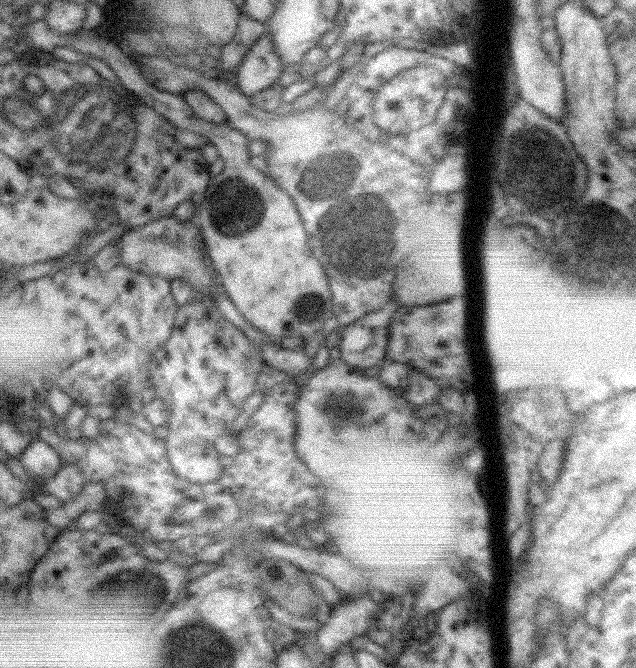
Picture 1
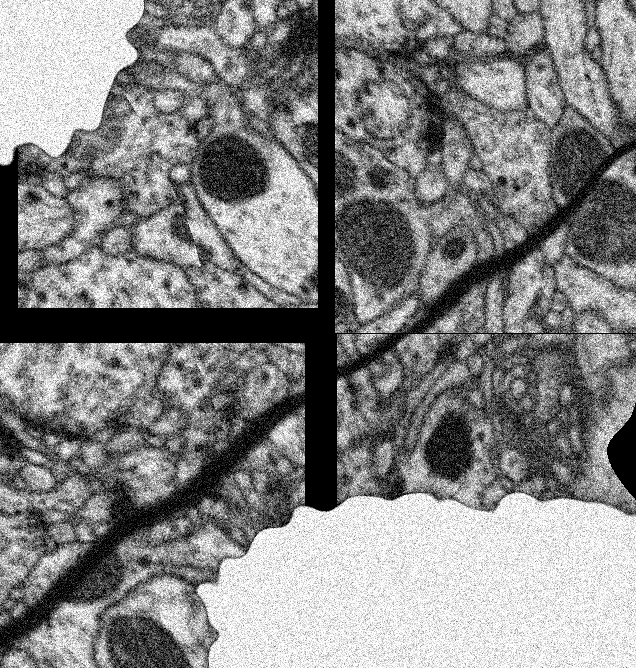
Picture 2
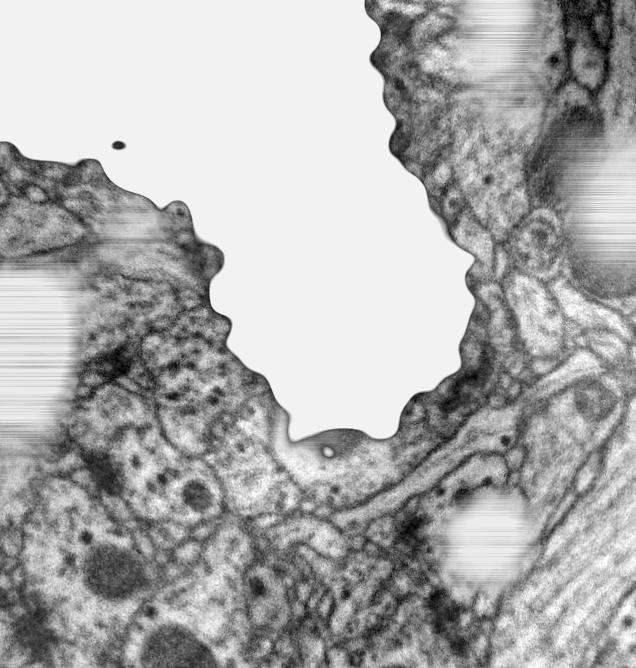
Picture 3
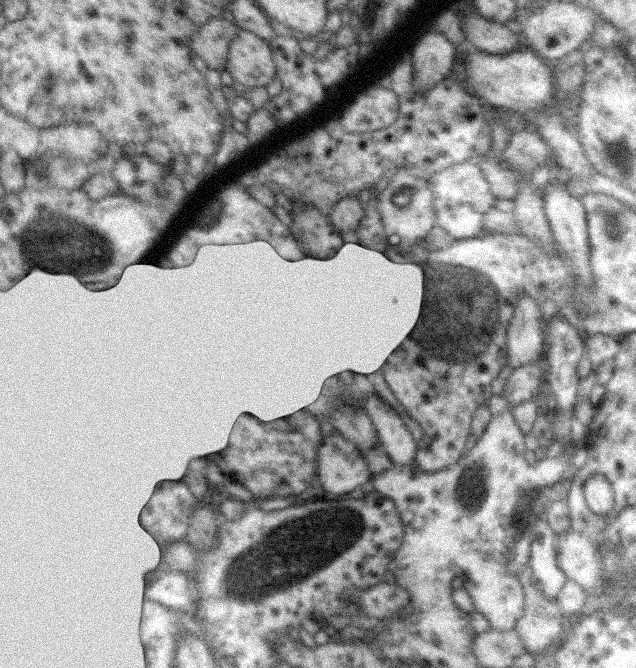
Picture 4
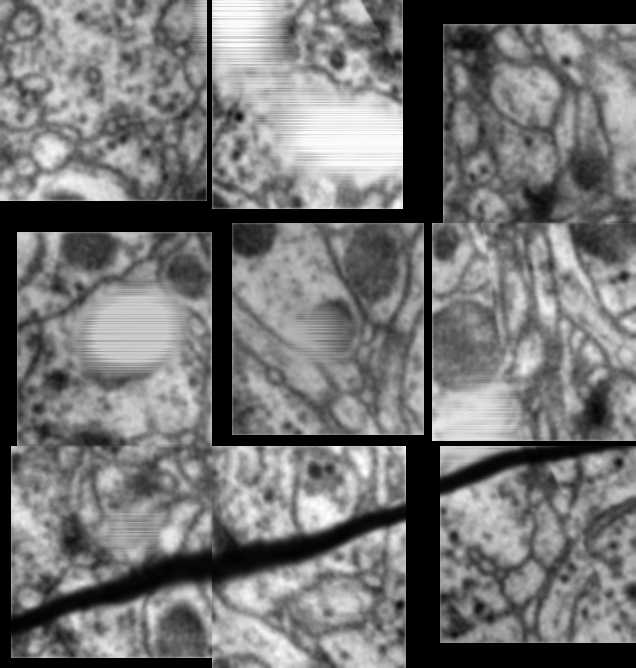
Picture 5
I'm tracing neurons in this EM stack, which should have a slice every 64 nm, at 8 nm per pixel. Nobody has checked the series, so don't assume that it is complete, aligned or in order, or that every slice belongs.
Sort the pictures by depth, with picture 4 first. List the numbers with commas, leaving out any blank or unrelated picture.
4, 5, 2, 1, 3

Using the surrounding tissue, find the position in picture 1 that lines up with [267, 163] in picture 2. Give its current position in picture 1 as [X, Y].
[265, 199]

